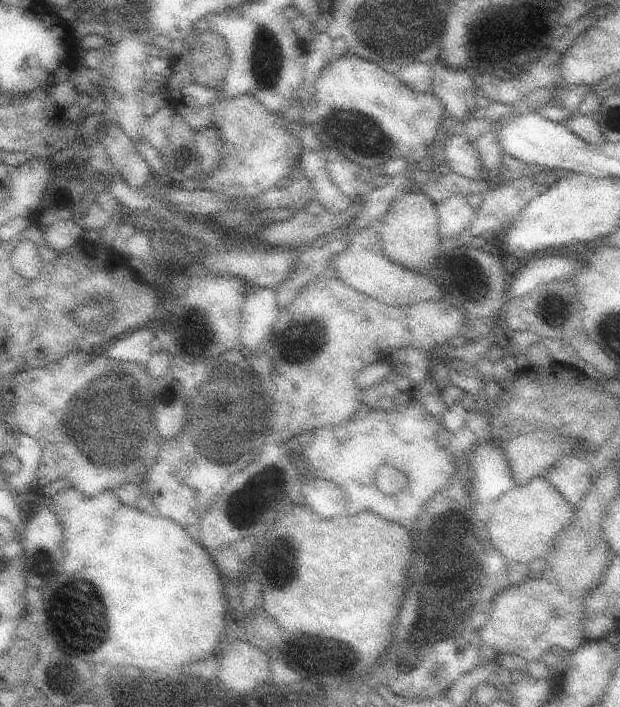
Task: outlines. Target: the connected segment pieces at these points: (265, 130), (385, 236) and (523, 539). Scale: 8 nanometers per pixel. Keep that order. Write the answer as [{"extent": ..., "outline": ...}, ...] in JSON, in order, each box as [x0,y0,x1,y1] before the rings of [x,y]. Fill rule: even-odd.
[{"extent":[203,96,303,198],"outline":[[[241,96],[217,102],[213,108],[213,122],[223,142],[221,166],[203,180],[203,188],[221,192],[229,198],[255,198],[267,190],[283,188],[287,180],[297,176],[303,154],[303,142],[293,126],[265,110],[255,96]]]},{"extent":[377,192,443,272],"outline":[[[403,192],[389,208],[383,222],[377,226],[381,234],[381,248],[389,262],[407,268],[409,272],[425,272],[433,266],[435,258],[443,254],[439,236],[439,214],[435,202],[421,192]]]},{"extent":[485,476,575,562],"outline":[[[537,476],[523,488],[511,488],[505,494],[501,494],[491,510],[489,510],[489,522],[485,524],[491,544],[505,556],[505,560],[515,562],[527,562],[545,558],[547,552],[553,546],[555,534],[567,526],[571,526],[575,518],[575,506],[571,506],[565,496],[545,478]]]}]

